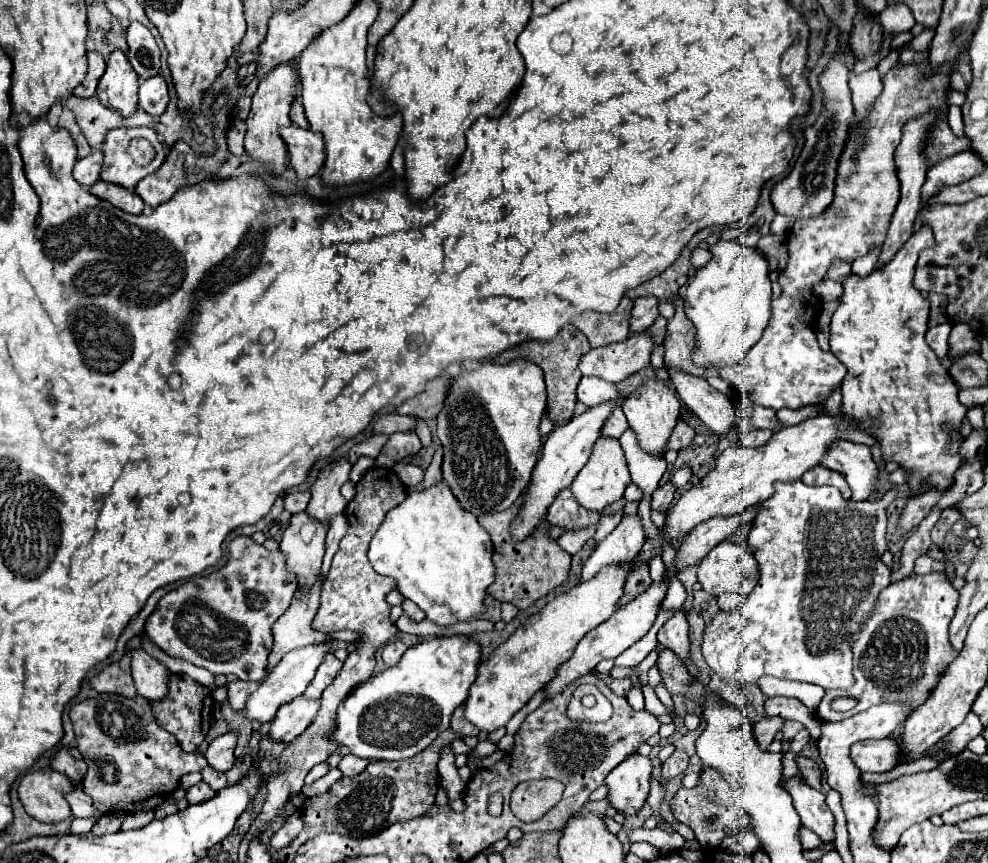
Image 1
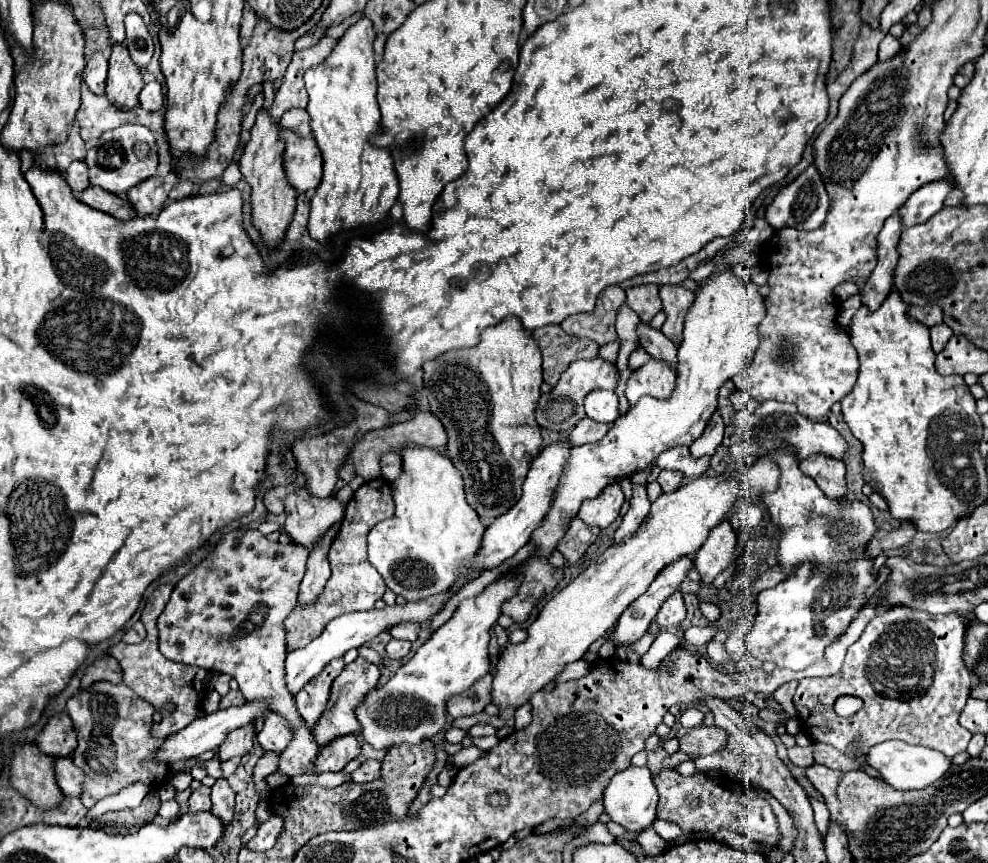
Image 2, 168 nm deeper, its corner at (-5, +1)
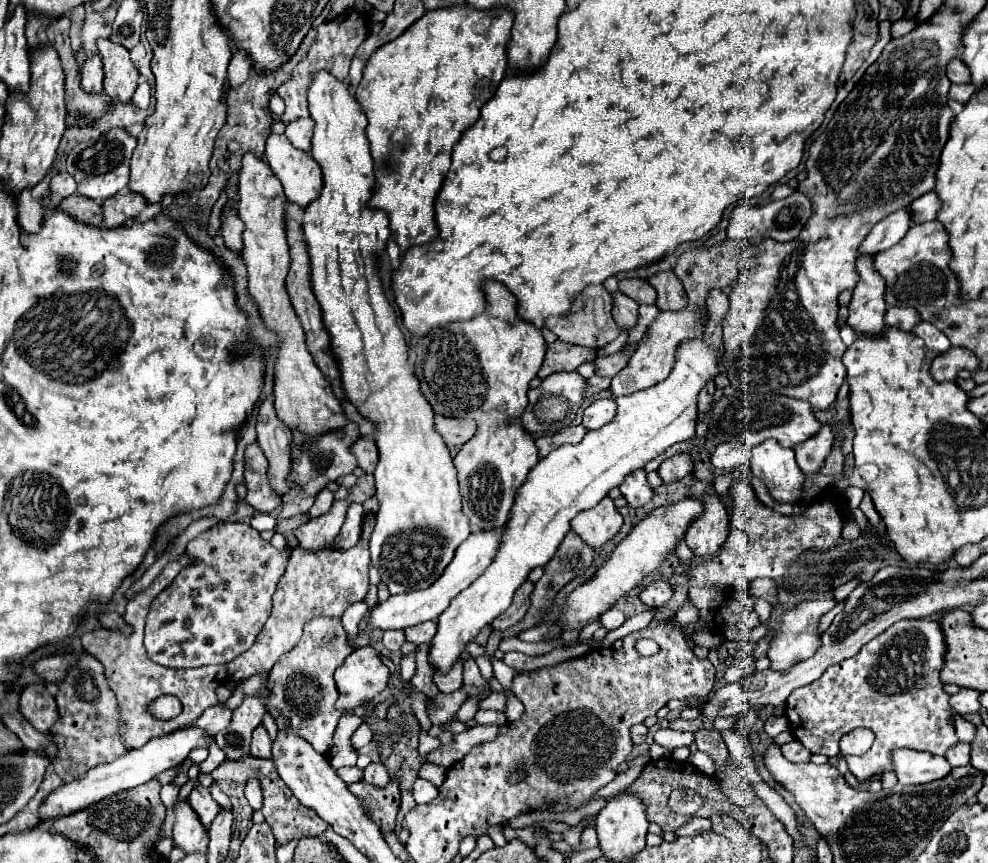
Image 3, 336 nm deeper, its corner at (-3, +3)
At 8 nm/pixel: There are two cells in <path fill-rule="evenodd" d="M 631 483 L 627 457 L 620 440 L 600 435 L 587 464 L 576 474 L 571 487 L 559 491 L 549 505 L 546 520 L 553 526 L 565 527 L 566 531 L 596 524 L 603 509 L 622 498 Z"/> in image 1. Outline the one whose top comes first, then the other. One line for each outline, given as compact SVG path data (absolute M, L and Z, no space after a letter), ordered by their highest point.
M600 435L587 464L576 474L571 484L571 490L581 506L602 513L607 505L611 505L623 497L623 492L631 483L627 457L620 440L612 436Z
M569 487L559 491L549 505L546 520L553 526L565 527L569 531L596 524L600 521L600 513L581 506Z

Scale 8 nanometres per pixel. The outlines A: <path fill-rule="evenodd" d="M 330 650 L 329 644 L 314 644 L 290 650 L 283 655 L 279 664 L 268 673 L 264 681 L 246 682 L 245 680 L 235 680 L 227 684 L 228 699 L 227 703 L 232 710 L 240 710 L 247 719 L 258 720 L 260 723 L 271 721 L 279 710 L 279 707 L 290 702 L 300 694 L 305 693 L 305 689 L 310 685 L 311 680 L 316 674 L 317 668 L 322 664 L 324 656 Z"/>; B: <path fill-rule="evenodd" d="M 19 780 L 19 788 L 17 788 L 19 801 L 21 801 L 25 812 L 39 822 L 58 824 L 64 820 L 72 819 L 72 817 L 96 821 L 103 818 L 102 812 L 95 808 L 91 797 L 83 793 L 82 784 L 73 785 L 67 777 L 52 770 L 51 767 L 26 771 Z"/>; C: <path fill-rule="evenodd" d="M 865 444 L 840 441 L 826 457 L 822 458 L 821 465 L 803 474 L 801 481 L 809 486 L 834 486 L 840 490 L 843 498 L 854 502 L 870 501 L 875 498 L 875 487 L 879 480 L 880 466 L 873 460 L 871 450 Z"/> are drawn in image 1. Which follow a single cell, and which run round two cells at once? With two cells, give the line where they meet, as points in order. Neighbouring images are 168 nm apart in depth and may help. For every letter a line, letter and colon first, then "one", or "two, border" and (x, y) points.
A: two, border (260, 683), (246, 700), (242, 711)
B: two, border (76, 785), (74, 790), (65, 798), (72, 816)
C: two, border (821, 465), (833, 469), (846, 480), (851, 491), (850, 499)

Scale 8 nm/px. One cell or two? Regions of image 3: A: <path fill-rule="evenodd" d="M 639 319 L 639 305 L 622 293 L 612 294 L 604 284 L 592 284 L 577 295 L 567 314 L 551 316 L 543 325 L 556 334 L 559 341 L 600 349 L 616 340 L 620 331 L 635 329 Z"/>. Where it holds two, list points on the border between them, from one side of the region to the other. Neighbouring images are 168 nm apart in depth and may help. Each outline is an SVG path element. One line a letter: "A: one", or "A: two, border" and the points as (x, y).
A: two, border (613, 294), (611, 315), (621, 329)

